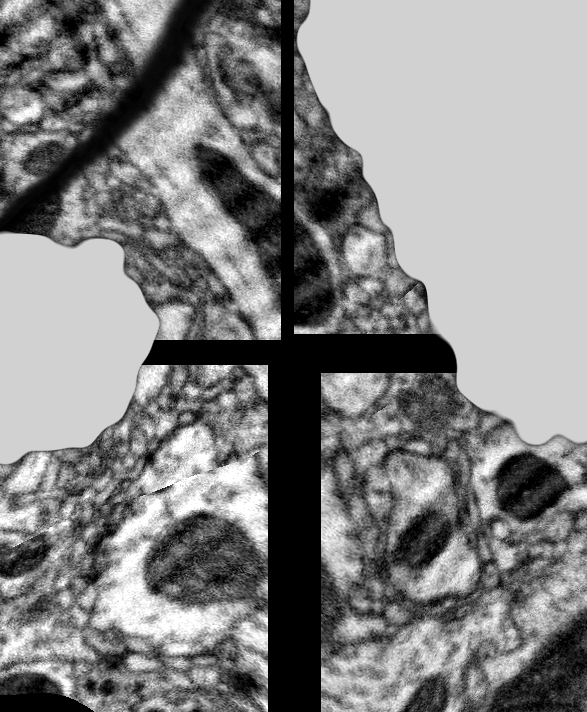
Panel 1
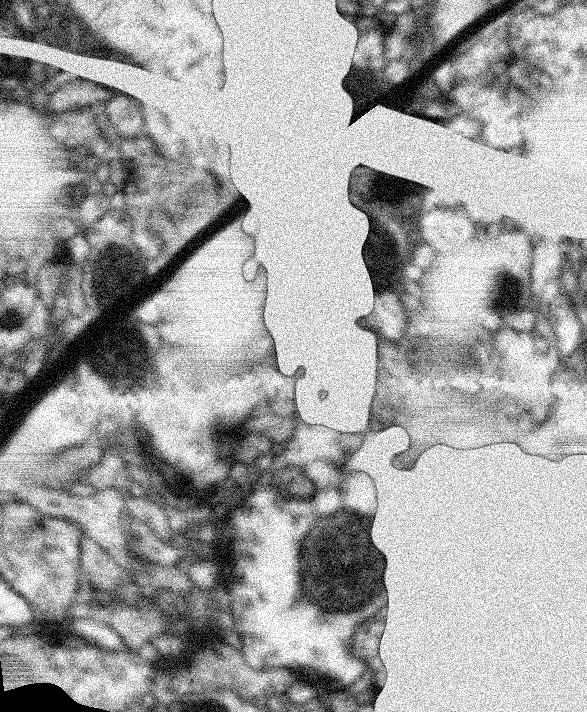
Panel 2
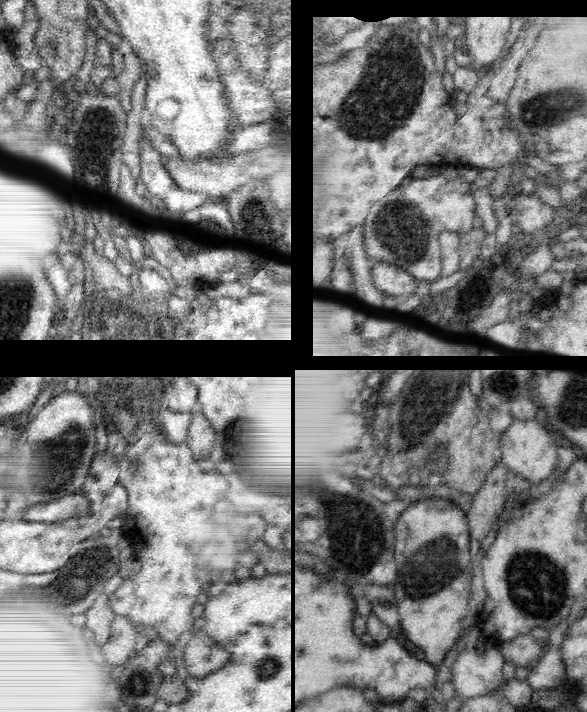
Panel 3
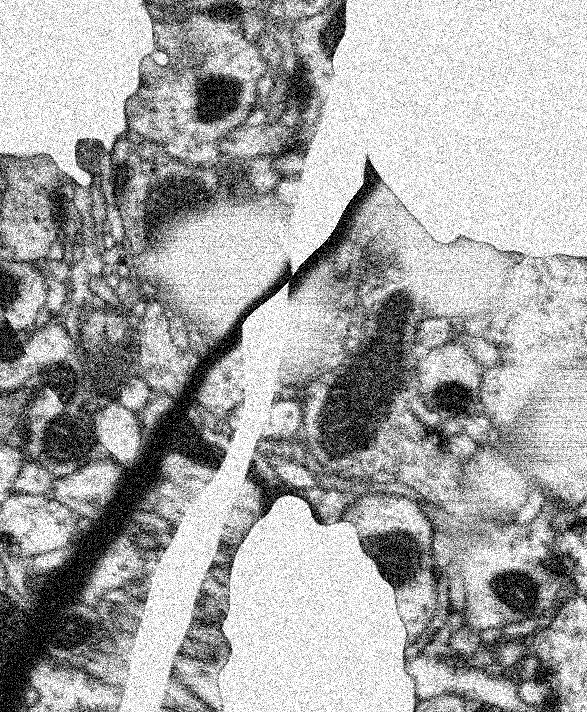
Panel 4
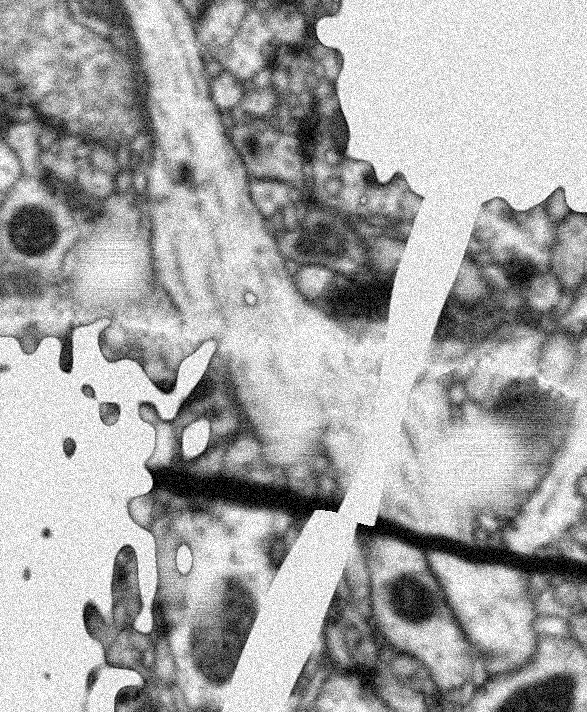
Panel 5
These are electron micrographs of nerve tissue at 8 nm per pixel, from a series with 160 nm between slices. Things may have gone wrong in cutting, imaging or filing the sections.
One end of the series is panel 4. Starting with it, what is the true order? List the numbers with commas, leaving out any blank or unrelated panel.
4, 3, 2, 1, 5

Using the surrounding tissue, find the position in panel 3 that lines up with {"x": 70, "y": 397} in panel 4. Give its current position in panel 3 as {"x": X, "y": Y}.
{"x": 88, "y": 454}

